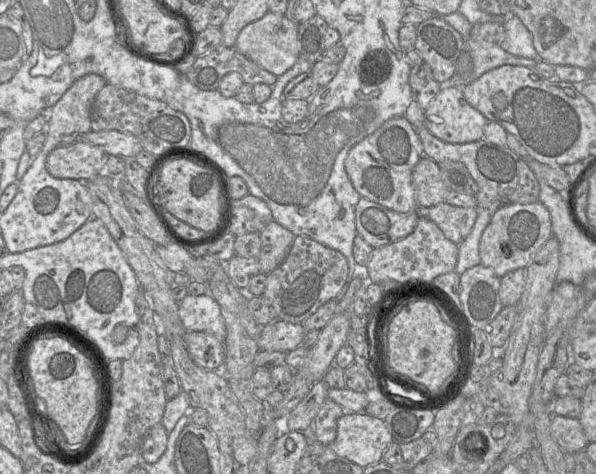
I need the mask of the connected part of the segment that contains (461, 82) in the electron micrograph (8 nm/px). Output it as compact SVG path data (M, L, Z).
M467 38L464 41L466 49L473 62L473 69L469 75L454 75L446 82L441 83L442 87L462 88L473 82L484 73L503 65L524 66L534 69L537 60L522 58L506 52L500 44L477 41Z

